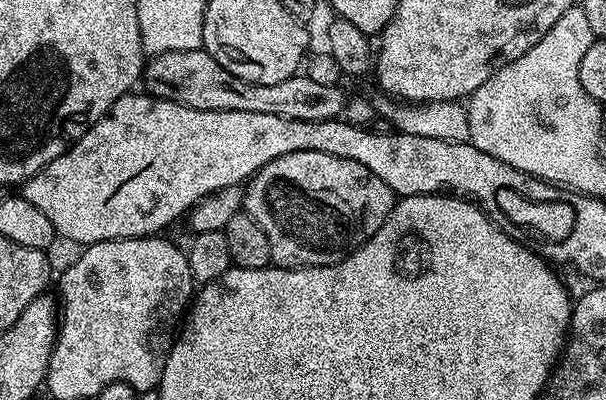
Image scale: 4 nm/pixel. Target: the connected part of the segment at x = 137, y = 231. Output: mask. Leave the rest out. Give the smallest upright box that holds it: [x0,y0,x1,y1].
[20,93,321,245]

